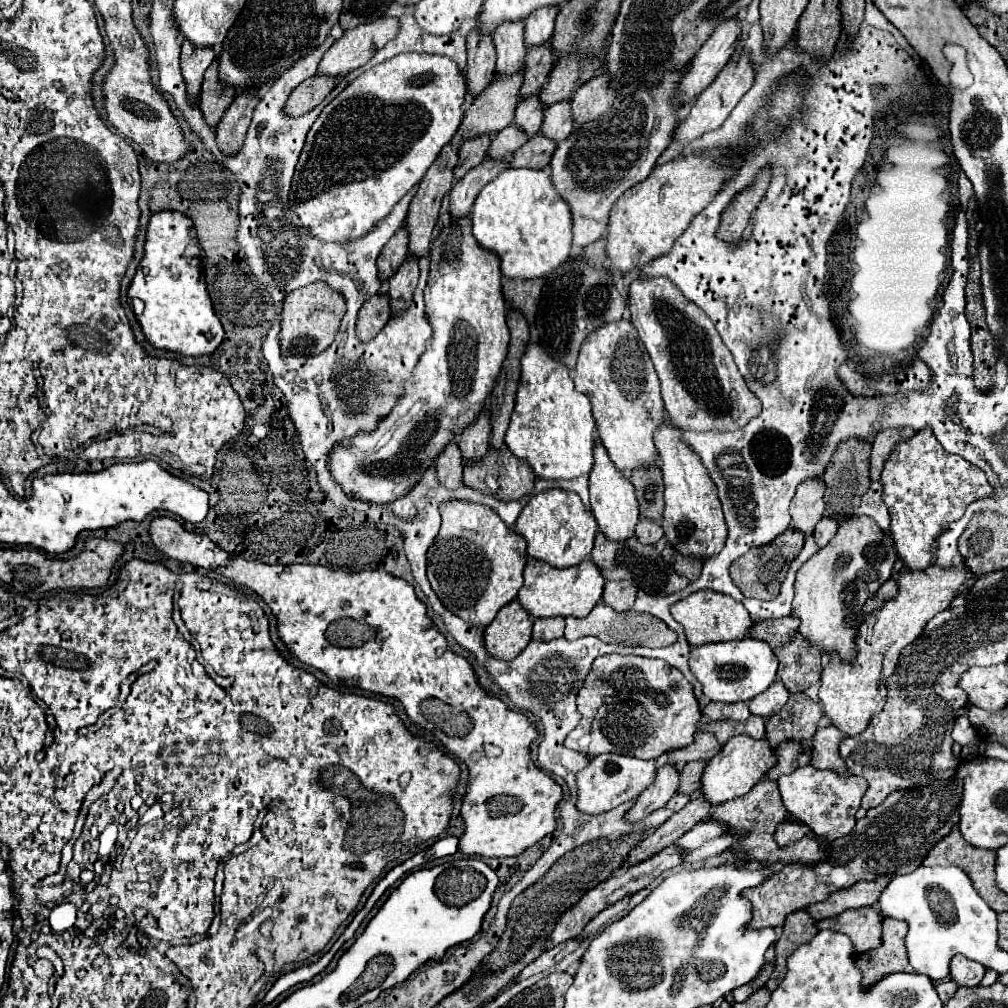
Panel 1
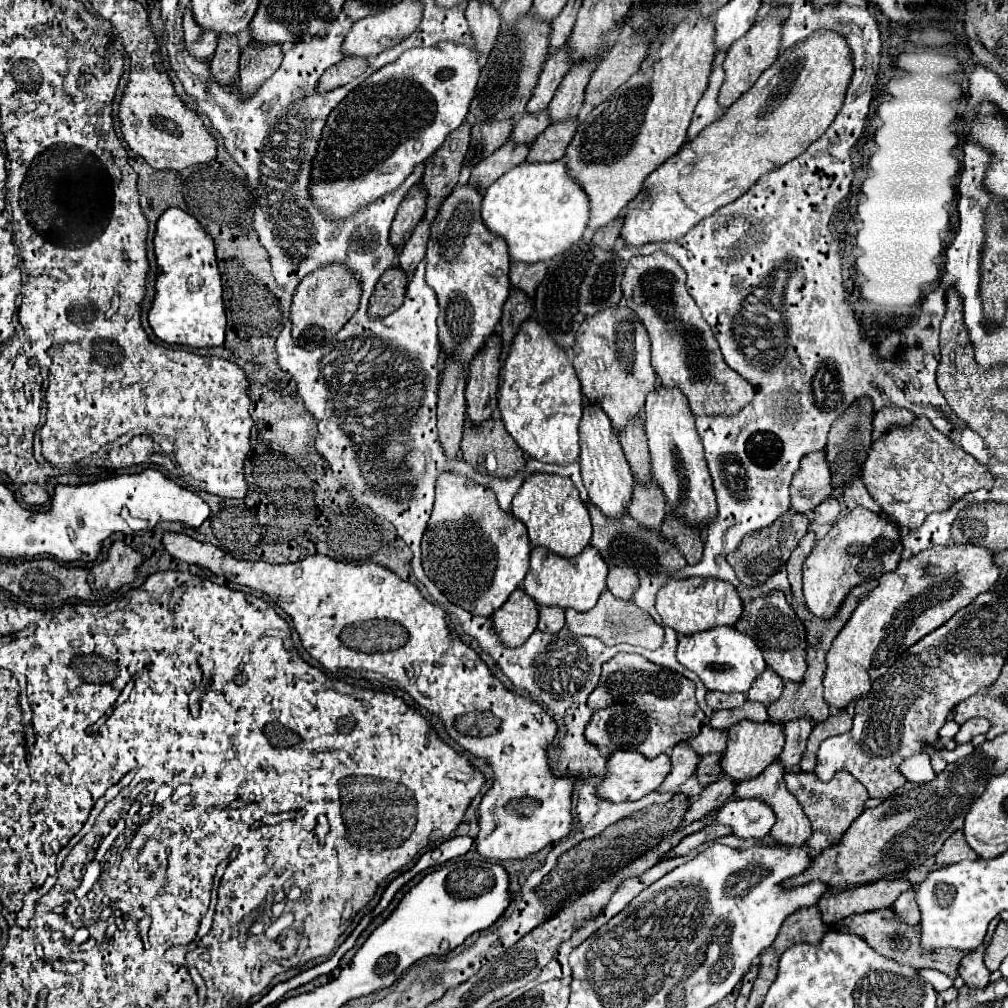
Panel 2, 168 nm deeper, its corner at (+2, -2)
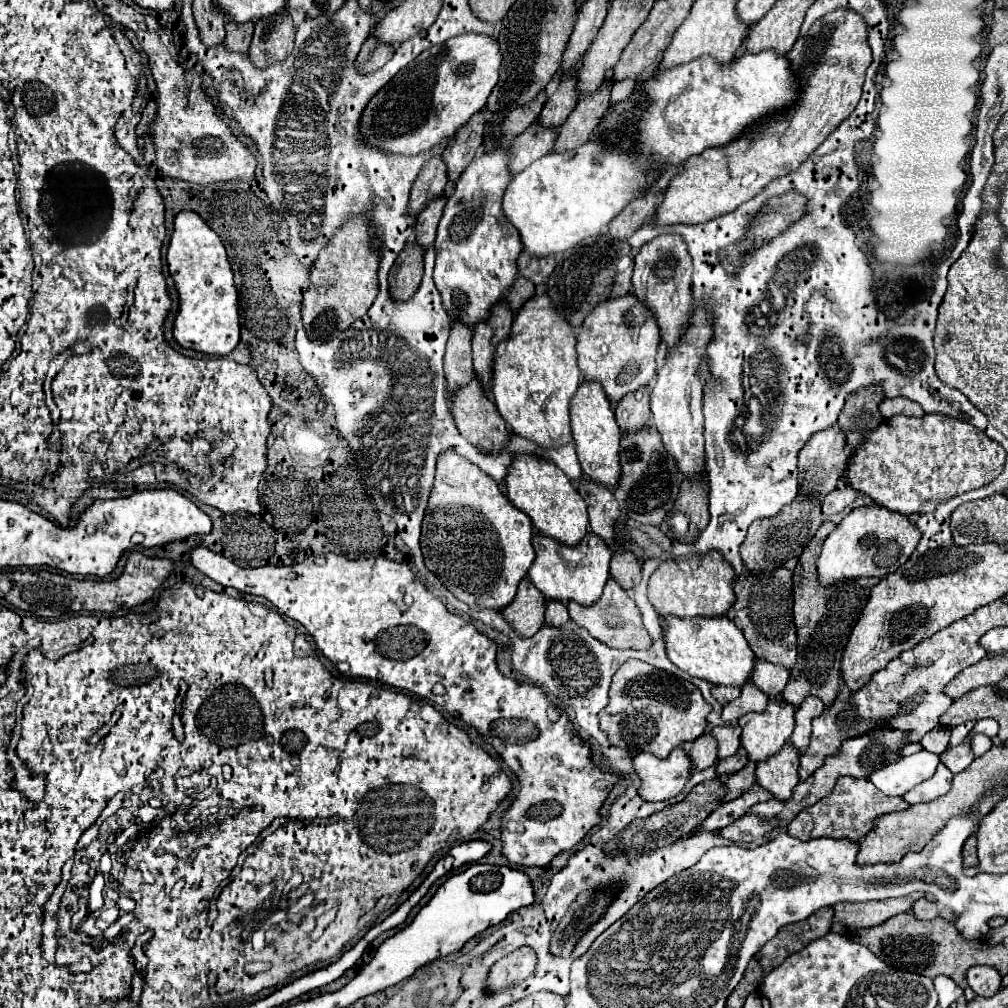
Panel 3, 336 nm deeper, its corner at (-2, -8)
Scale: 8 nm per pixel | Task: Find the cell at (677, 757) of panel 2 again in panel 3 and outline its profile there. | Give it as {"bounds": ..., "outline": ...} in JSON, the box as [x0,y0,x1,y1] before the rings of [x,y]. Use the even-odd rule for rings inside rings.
{"bounds":[682,731,718,769],"outline":[[[710,731],[700,735],[696,741],[688,741],[682,745],[686,753],[690,755],[694,769],[706,769],[712,767],[718,761],[718,743]]]}

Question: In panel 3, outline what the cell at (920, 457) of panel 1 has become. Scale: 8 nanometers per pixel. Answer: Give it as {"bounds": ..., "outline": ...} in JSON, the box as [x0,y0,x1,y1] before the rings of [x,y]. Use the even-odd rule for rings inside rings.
{"bounds":[842,413,1006,515],"outline":[[[930,413],[920,419],[896,415],[892,419],[882,421],[880,427],[870,431],[868,439],[860,447],[856,447],[854,457],[844,469],[842,477],[848,481],[852,489],[870,495],[878,505],[890,511],[898,511],[902,515],[932,513],[938,503],[944,503],[956,495],[968,493],[990,483],[1002,471],[1004,455],[1006,453],[1000,443],[988,439],[982,431],[978,431],[966,421],[948,419],[940,413]]]}

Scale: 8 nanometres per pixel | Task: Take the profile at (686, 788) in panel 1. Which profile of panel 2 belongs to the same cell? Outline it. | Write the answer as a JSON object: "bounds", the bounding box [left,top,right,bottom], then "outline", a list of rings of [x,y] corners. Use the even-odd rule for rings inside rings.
{"bounds":[696,753,720,787],"outline":[[[714,753],[714,755],[704,755],[700,757],[700,765],[696,769],[696,777],[698,777],[698,783],[702,787],[708,787],[710,783],[714,783],[716,779],[720,779],[720,753]]]}

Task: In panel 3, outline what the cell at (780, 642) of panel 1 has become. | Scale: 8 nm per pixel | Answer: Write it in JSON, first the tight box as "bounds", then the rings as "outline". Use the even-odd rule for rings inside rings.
{"bounds":[726,567,796,667],"outline":[[[778,567],[772,573],[758,573],[748,577],[734,579],[736,601],[728,609],[726,617],[736,623],[736,627],[744,633],[750,649],[758,659],[794,667],[796,663],[796,627],[792,617],[792,571],[786,567]]]}

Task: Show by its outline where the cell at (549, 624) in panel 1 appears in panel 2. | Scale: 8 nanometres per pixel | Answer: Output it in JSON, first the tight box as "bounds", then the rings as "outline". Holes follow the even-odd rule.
{"bounds":[538,607,566,633],"outline":[[[544,607],[544,609],[540,609],[538,631],[558,633],[564,625],[566,625],[564,623],[564,609],[558,609],[558,607]]]}

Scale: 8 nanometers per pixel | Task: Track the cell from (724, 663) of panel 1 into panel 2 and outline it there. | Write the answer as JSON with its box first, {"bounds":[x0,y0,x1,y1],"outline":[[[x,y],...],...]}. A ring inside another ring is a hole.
{"bounds":[678,627,766,693],"outline":[[[716,627],[696,635],[678,637],[678,661],[694,671],[708,691],[720,693],[748,693],[752,681],[766,669],[760,647],[752,637],[736,631],[734,627]]]}

